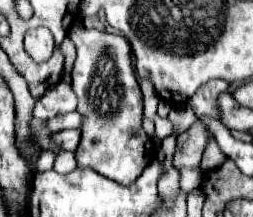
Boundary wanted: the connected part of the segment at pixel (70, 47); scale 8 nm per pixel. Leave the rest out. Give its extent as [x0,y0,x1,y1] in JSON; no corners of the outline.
[62,34,76,82]

